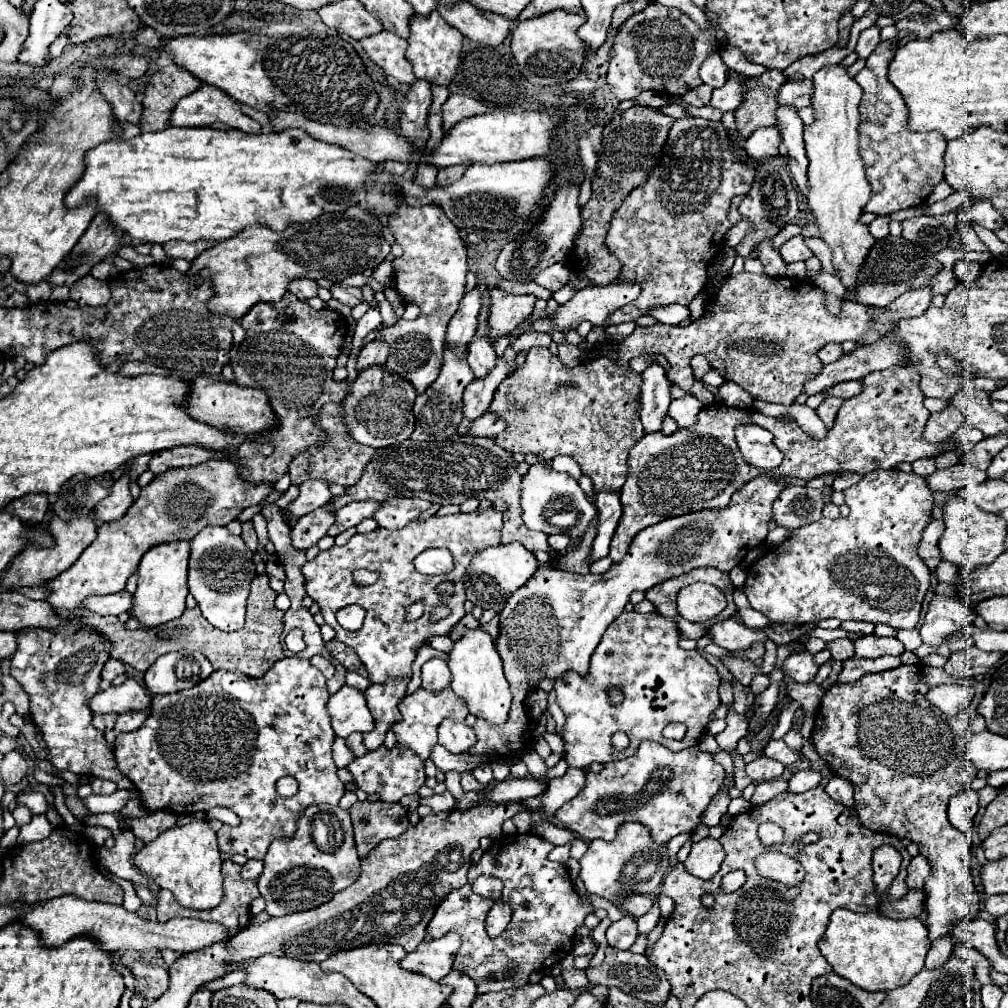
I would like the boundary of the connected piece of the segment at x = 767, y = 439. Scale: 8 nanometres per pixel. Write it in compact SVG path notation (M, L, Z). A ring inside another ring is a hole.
M738 426L736 442L744 460L760 470L772 470L782 462L782 452L772 442L772 434L760 426Z

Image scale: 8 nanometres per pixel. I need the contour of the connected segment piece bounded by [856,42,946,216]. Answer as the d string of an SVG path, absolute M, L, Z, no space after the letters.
M880 42L856 76L856 82L864 90L860 102L860 156L872 186L872 196L864 212L874 212L876 216L888 216L894 210L924 204L932 190L944 180L944 136L940 132L924 134L908 130L908 106L886 76L892 46L894 42Z

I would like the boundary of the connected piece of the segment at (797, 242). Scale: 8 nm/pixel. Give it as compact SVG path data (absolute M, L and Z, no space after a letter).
M794 236L794 238L790 238L788 242L784 242L782 246L780 246L780 256L784 258L784 262L788 264L788 262L798 262L798 260L808 260L810 256L814 256L810 250L808 250L808 246L806 246L806 242L804 242L804 236Z

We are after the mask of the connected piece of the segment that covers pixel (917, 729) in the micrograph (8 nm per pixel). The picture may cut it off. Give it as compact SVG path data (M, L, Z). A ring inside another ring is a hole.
M912 664L878 674L866 674L852 684L836 684L824 694L812 730L812 744L818 756L826 760L832 774L850 780L856 788L854 800L860 822L872 832L888 832L898 838L910 838L920 846L920 856L930 862L932 870L924 884L930 940L946 936L950 922L970 920L980 912L980 896L966 868L968 854L968 867L971 863L972 839L948 822L946 806L952 794L960 792L974 780L976 768L972 762L968 762L968 758L964 758L964 750L968 750L968 738L976 732L982 732L986 726L976 708L972 712L964 710L958 716L948 718L926 700L926 690L948 680L950 678L942 668Z

